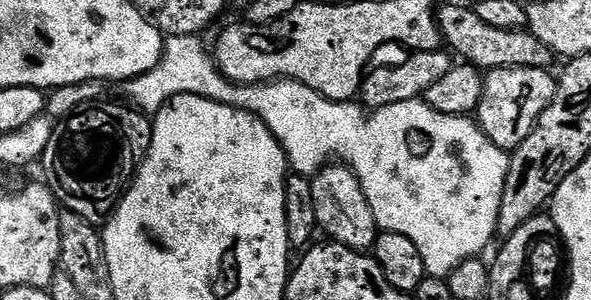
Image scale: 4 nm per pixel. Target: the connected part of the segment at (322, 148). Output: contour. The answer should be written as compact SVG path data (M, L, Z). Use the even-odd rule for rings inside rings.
M198 35L169 36L158 64L148 73L138 75L125 84L125 98L150 117L157 115L168 100L178 95L199 95L246 111L249 115L257 115L264 125L268 125L284 149L289 170L295 175L313 177L327 166L328 161L341 161L356 173L364 189L364 197L368 197L368 205L372 205L372 213L379 228L382 231L404 233L408 241L415 243L420 257L424 257L427 275L434 275L437 279L445 279L465 259L481 256L490 238L495 238L500 197L504 193L504 181L510 168L510 155L500 150L473 118L436 113L436 109L429 107L421 98L400 101L368 113L367 108L357 102L337 103L326 99L316 93L316 89L308 89L308 85L297 83L295 79L275 79L269 83L231 83L218 70L217 62L211 52L210 55L206 52L200 40Z

